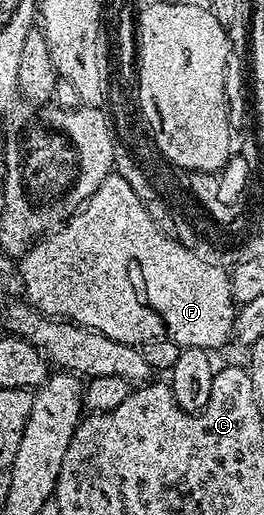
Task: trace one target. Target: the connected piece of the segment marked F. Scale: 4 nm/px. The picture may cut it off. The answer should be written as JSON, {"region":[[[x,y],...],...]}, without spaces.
{"region":[[[112,174],[105,178],[105,182],[101,182],[101,186],[97,186],[97,190],[88,198],[87,203],[74,216],[68,218],[63,227],[47,233],[42,240],[36,240],[29,251],[23,253],[17,264],[17,276],[23,279],[24,294],[22,293],[22,295],[26,298],[26,301],[46,316],[60,320],[70,320],[73,324],[79,324],[82,328],[92,328],[93,331],[105,334],[117,342],[125,342],[136,346],[145,343],[149,339],[147,320],[155,319],[163,327],[160,329],[166,336],[174,344],[179,345],[180,348],[216,350],[215,348],[221,347],[227,339],[229,341],[232,339],[237,313],[237,301],[232,292],[232,282],[228,269],[219,267],[218,263],[201,262],[192,250],[179,244],[174,235],[160,230],[155,224],[154,218],[145,210],[141,198],[137,198],[137,194],[133,194],[133,186],[129,186],[129,182],[125,182],[125,178],[121,178],[118,174]]]}

